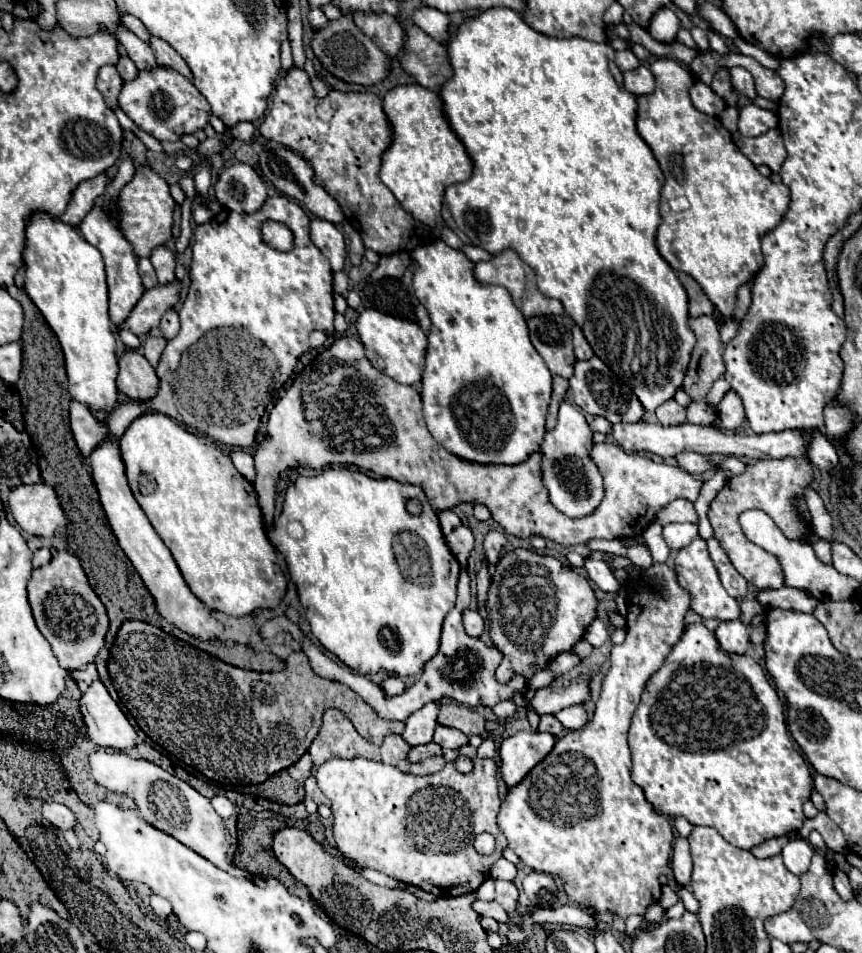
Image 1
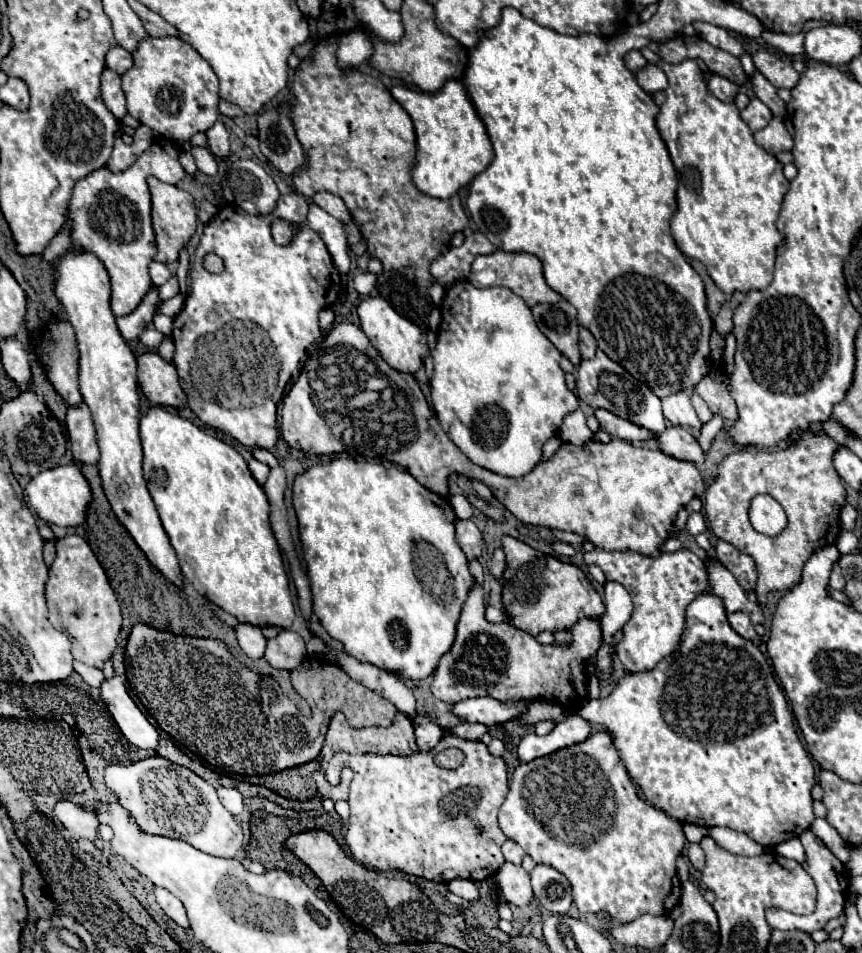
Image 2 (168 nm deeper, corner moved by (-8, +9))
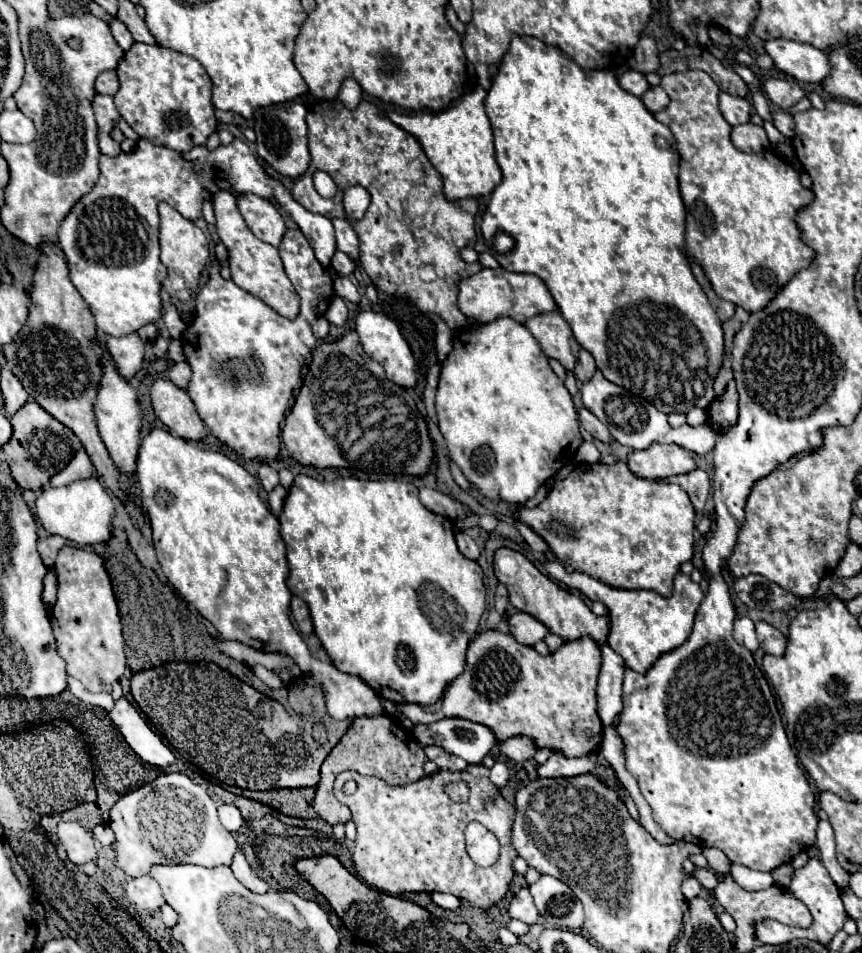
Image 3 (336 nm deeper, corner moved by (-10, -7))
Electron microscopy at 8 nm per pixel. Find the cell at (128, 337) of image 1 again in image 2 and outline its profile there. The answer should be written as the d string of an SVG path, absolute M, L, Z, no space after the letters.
M147 328L147 330L141 332L139 340L141 340L145 346L149 346L149 348L157 348L157 346L165 340L165 334L161 334L161 332L153 330L153 328Z

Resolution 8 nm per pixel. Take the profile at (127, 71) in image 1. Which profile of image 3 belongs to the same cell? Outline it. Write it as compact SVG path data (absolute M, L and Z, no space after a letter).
M107 70L107 72L101 72L97 76L97 82L95 82L95 90L99 94L117 94L119 90L119 78L117 78L117 70Z

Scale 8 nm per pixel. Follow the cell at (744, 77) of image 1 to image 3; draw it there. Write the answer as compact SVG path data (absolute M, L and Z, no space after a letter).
M775 110L773 112L773 126L783 134L783 136L787 136L787 138L791 138L793 136L793 118L787 114L787 112L783 112L783 110Z

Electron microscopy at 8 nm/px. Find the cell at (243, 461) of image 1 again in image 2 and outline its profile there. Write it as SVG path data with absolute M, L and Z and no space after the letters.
M255 448L255 450L253 450L253 458L257 458L257 460L261 460L261 462L265 462L265 464L267 464L267 466L271 466L271 468L279 466L279 460L277 460L269 450L265 450L265 448Z

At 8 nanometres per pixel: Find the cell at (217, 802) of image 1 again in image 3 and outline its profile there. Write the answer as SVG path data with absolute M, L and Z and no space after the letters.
M225 804L225 806L219 808L219 822L231 832L237 832L243 826L241 812L232 804Z

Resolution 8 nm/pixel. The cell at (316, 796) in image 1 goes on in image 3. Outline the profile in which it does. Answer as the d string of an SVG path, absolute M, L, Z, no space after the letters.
M377 716L377 718L355 718L349 730L343 734L339 744L329 752L321 766L321 780L317 784L313 808L317 810L319 818L327 820L329 824L345 824L351 818L351 810L337 802L333 796L333 782L339 772L355 770L367 772L369 776L377 776L387 784L407 784L411 780L423 778L423 760L427 760L419 742L391 716Z

